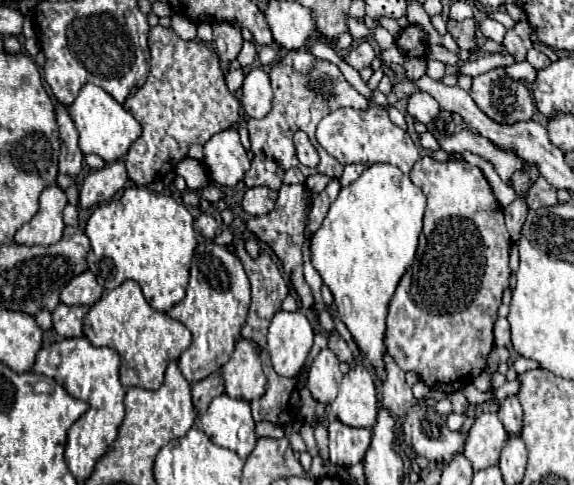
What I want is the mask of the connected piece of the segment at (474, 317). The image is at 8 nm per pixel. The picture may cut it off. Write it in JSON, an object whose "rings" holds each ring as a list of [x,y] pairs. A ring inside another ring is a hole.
{"rings":[[[422,156],[414,164],[410,178],[422,188],[428,204],[413,265],[402,276],[388,306],[386,348],[404,372],[412,370],[430,388],[440,388],[450,394],[462,390],[486,368],[488,354],[494,348],[492,328],[510,278],[510,236],[504,226],[502,206],[498,204],[490,182],[478,166],[472,166],[464,160],[438,162],[432,156]]]}

